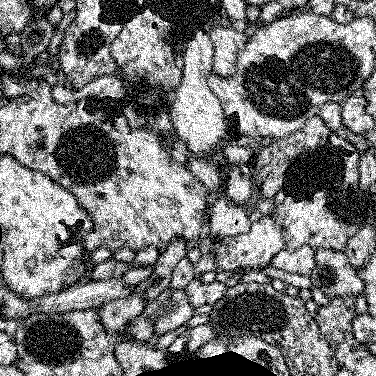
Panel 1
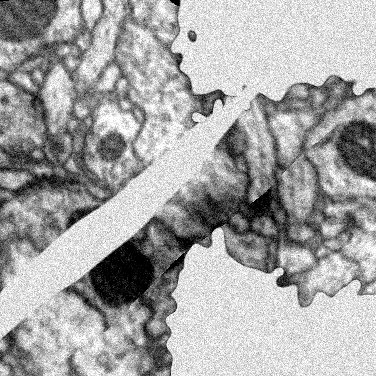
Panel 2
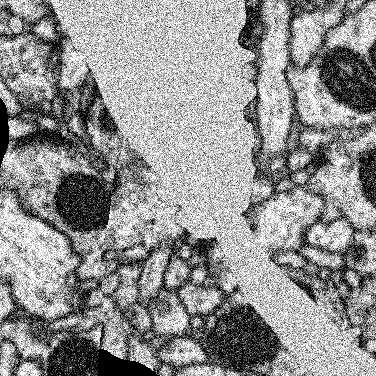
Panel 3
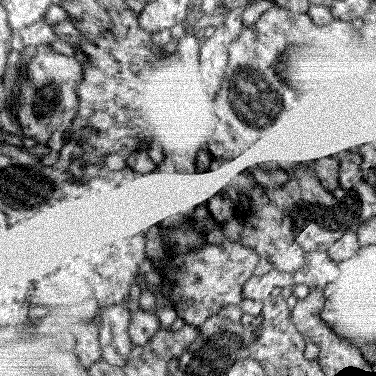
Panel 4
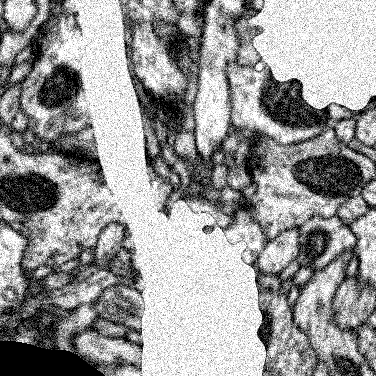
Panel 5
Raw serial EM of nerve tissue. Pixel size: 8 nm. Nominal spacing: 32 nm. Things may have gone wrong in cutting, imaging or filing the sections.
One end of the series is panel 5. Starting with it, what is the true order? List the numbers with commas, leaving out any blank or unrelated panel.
5, 1, 2, 3, 4

